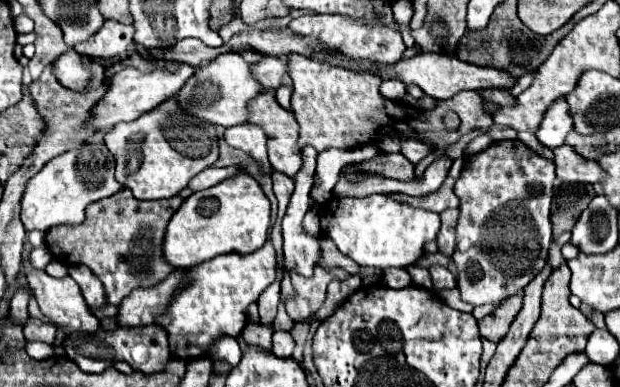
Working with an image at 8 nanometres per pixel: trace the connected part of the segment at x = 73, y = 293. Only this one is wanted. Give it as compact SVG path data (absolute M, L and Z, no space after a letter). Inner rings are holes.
M24 253L24 271L26 271L26 277L28 277L28 285L32 287L34 291L34 297L40 305L40 311L58 327L66 329L68 333L98 333L102 331L102 323L98 317L94 317L94 313L90 311L90 307L86 305L84 297L82 297L82 291L78 287L78 283L66 275L62 279L54 279L50 277L46 271L38 271L38 269L32 269L28 265L28 255Z

